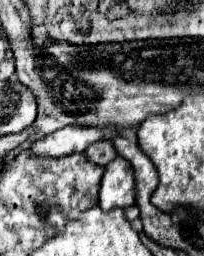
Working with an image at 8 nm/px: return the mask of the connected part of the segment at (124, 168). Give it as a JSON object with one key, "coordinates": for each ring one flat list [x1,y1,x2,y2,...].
{"coordinates":[[117,158,105,168,99,192,99,206,103,210,127,208,135,204,135,174,125,158]]}

